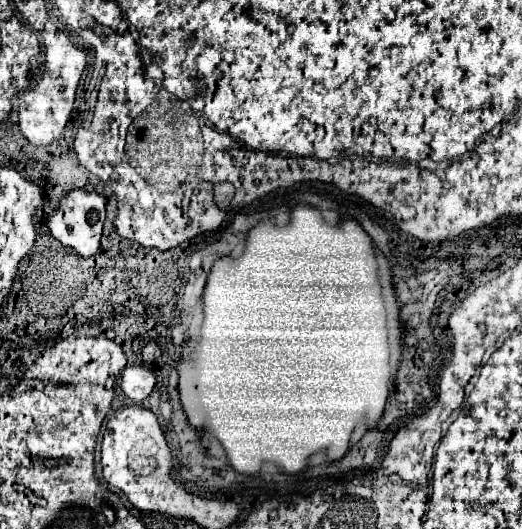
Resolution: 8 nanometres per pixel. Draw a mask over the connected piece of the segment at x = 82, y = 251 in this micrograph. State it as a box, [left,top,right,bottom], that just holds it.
[48,190,106,258]

